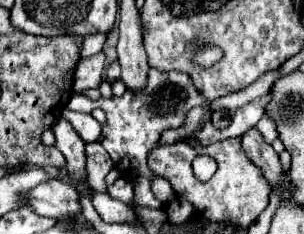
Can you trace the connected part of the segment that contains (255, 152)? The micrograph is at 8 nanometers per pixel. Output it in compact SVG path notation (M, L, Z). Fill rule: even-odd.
M250 127L242 135L242 149L246 151L248 159L262 169L264 177L270 181L270 185L274 189L282 181L280 159L276 155L276 151L262 139L262 133L256 127Z

